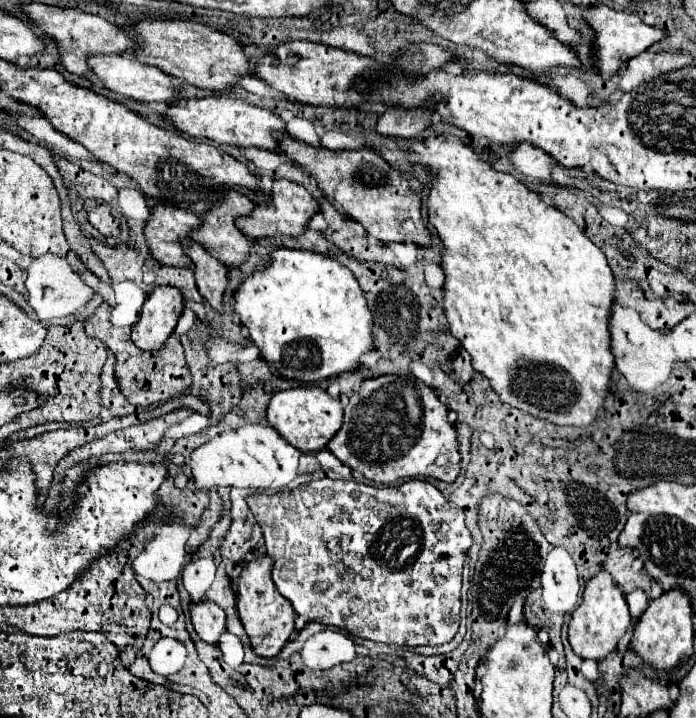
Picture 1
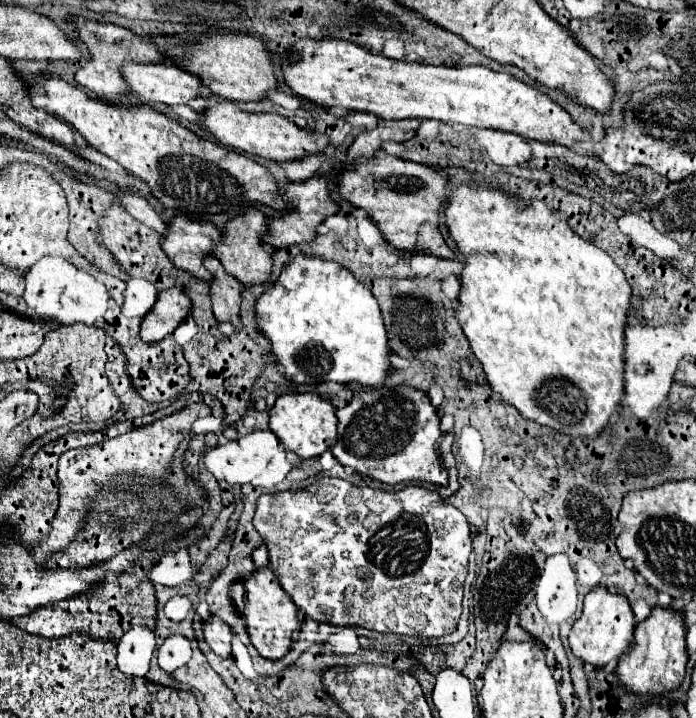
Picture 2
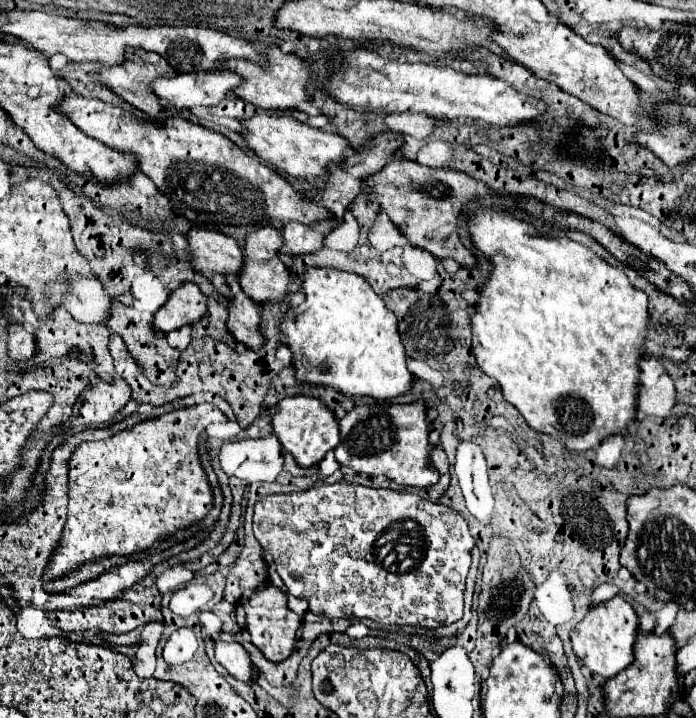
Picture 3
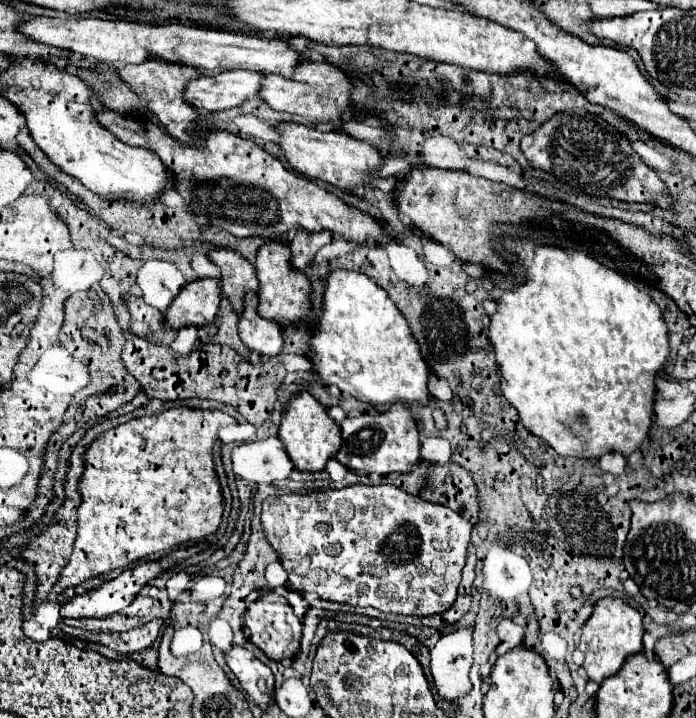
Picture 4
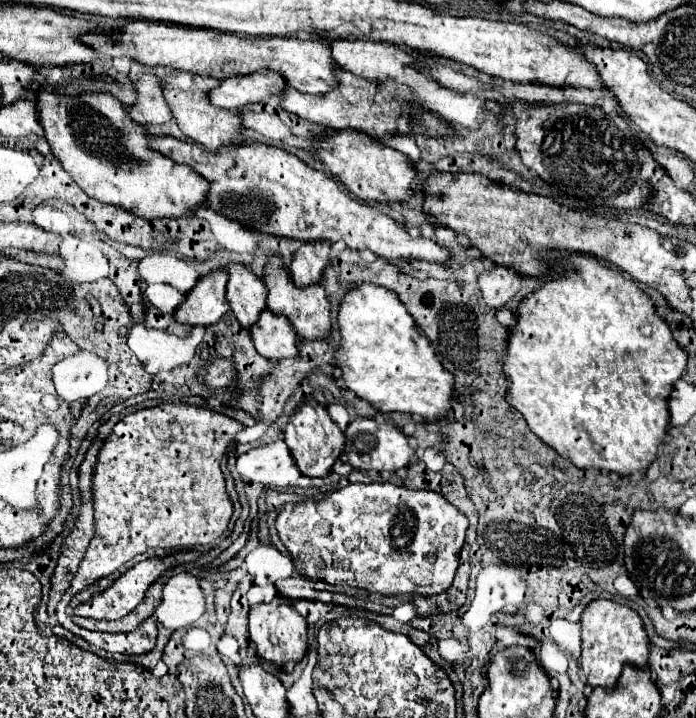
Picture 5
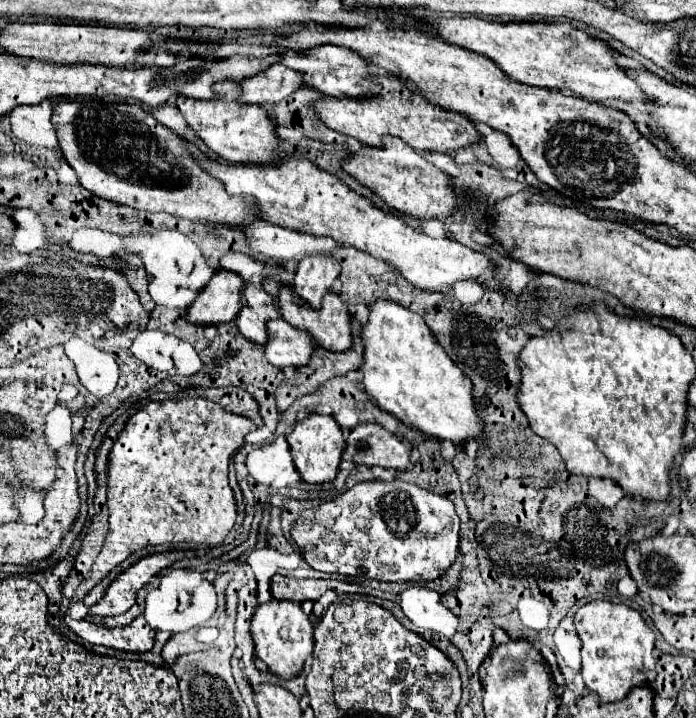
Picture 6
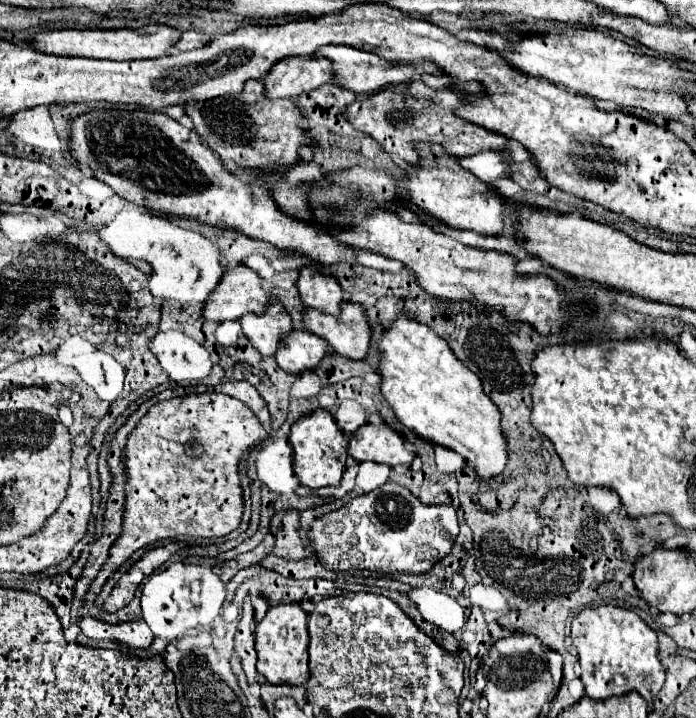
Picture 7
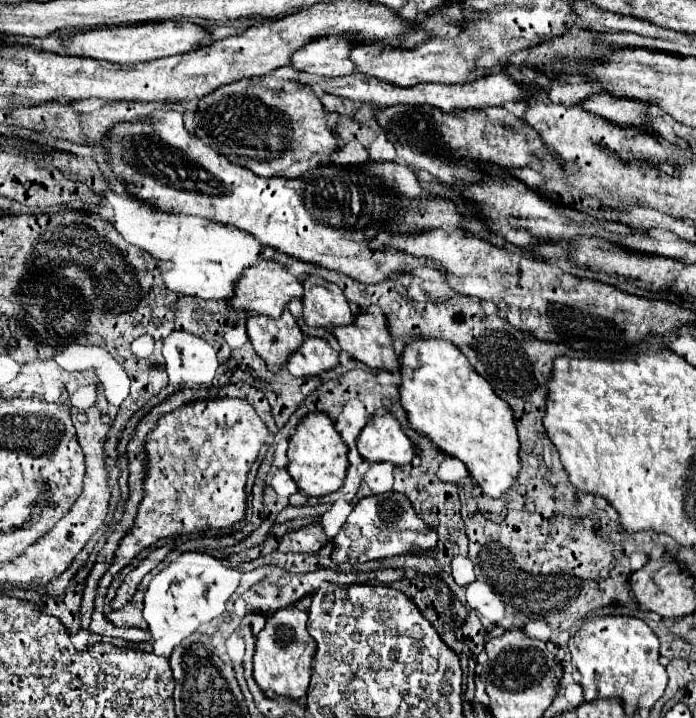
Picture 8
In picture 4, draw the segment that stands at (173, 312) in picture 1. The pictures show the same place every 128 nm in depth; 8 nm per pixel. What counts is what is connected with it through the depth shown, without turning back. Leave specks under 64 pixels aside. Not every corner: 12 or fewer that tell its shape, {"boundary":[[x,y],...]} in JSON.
{"boundary":[[218,278],[186,284],[168,306],[170,328],[206,326],[220,306]]}

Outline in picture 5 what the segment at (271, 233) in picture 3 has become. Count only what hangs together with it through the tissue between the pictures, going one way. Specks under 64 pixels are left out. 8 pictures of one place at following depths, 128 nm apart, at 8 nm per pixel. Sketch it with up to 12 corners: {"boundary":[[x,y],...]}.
{"boundary":[[282,256],[264,266],[266,306],[300,338],[330,334],[324,286],[296,288]]}

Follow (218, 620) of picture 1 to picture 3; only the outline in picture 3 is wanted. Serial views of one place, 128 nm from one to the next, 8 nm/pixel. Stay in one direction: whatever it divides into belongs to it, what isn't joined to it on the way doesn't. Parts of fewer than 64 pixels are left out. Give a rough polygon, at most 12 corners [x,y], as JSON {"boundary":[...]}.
{"boundary":[[232,634],[214,640],[216,660],[238,680],[252,682],[252,660]]}

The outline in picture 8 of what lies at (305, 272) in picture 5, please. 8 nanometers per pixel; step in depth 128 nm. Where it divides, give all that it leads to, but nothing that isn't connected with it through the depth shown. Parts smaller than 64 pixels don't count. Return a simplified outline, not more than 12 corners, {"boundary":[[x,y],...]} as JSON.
{"boundary":[[308,276],[304,322],[344,326],[352,310],[342,290]]}

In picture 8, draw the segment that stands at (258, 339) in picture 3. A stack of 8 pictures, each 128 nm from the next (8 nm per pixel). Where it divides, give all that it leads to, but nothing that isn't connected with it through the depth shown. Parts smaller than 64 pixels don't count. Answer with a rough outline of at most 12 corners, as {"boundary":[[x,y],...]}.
{"boundary":[[304,338],[286,360],[292,376],[316,378],[338,364],[322,338]]}

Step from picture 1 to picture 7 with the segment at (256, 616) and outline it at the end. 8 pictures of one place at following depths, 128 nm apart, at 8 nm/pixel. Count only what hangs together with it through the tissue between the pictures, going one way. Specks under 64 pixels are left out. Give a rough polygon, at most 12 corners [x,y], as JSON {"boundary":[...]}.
{"boundary":[[270,606],[256,624],[256,670],[306,684],[308,614]]}

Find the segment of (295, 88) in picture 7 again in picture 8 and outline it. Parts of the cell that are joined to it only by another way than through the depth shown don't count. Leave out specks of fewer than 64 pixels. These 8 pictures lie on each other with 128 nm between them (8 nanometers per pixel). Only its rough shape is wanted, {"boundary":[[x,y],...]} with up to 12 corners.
{"boundary":[[316,40],[290,56],[294,72],[328,78],[352,74],[356,44]]}

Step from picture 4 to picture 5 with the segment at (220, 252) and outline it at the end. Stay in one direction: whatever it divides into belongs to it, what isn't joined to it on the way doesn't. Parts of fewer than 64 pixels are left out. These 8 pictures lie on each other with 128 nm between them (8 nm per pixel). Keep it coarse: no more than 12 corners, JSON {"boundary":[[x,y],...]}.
{"boundary":[[226,264],[230,310],[248,328],[266,308],[266,286],[244,264]]}

